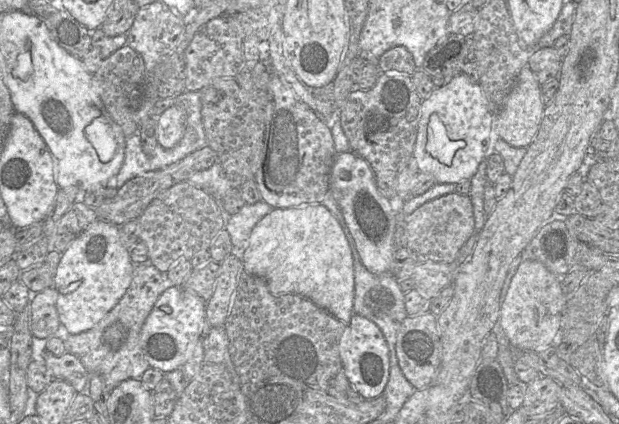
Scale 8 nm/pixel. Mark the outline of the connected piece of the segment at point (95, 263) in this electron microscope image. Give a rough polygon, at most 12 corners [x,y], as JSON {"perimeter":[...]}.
{"perimeter":[[97,219],[53,274],[61,325],[92,329],[134,264],[119,226]]}

